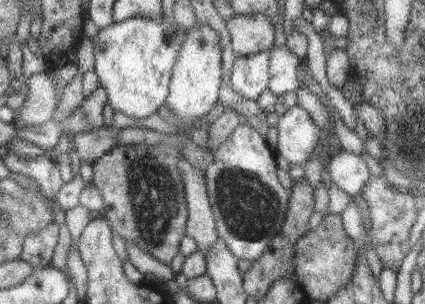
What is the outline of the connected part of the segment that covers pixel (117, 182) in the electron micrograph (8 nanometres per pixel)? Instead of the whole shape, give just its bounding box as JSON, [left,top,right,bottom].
[90,144,188,264]

